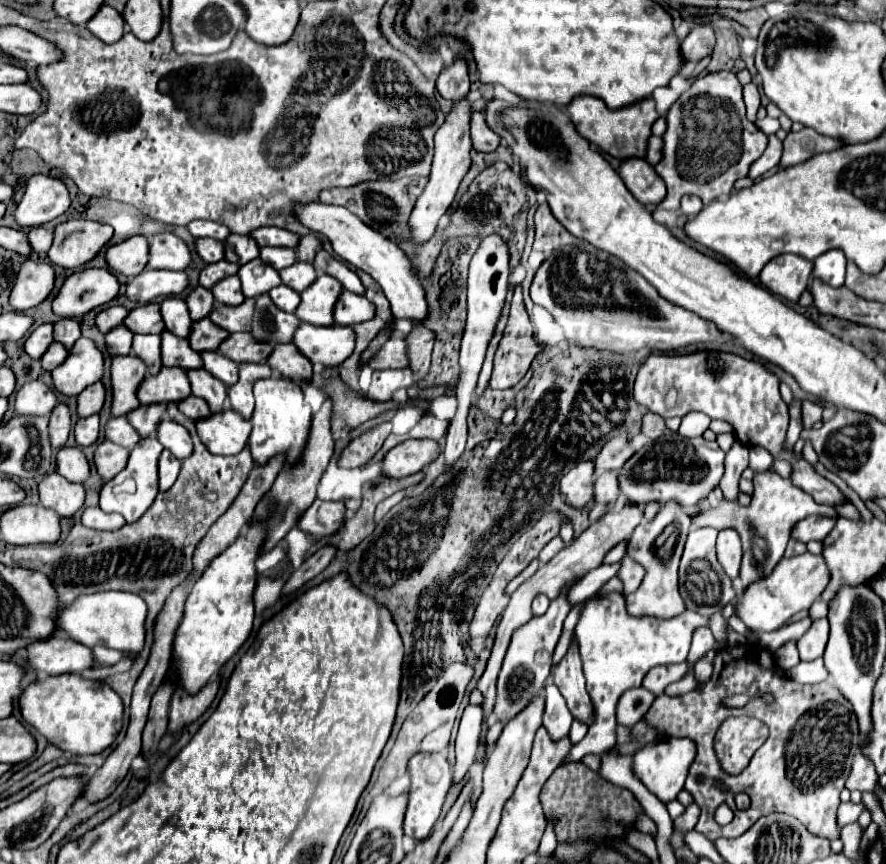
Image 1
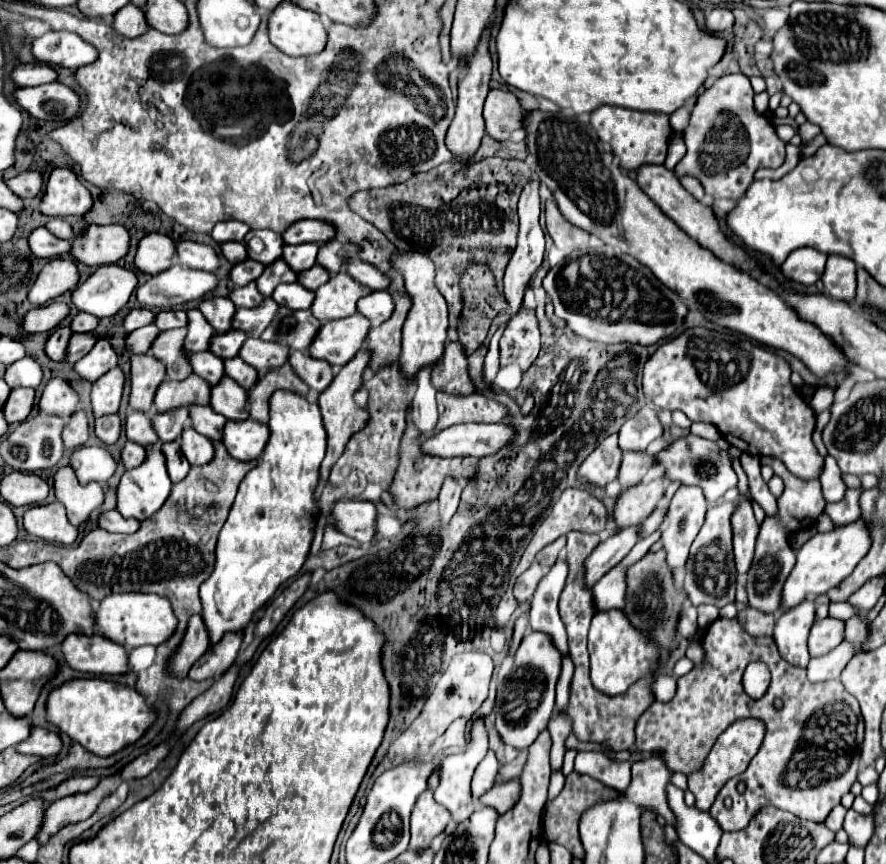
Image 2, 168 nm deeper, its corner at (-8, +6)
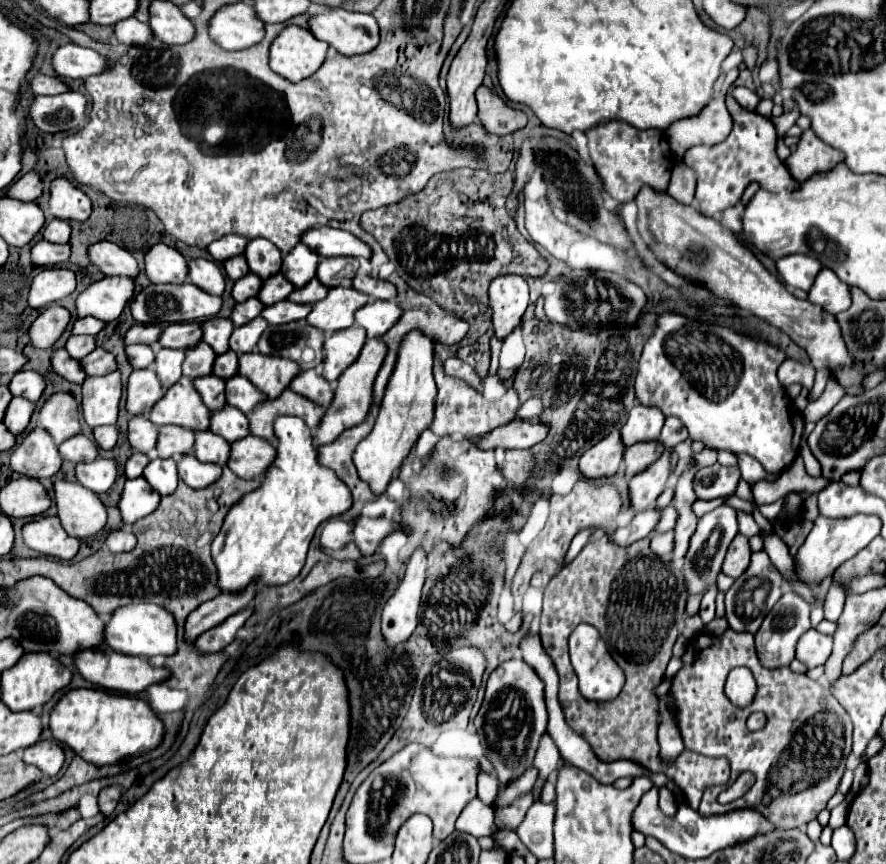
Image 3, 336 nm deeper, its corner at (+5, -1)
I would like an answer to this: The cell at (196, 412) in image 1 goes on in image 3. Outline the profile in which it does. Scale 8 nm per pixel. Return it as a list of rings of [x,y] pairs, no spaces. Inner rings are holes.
[[[196,431],[194,433],[194,455],[200,461],[226,465],[228,461],[228,441],[224,441],[220,435],[214,435],[212,431]]]

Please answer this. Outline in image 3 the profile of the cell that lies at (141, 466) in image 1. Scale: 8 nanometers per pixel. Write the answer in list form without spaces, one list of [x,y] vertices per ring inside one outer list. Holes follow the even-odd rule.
[[[144,477],[126,479],[124,491],[118,501],[118,509],[124,525],[132,525],[138,519],[150,515],[160,503],[160,493],[156,493]]]

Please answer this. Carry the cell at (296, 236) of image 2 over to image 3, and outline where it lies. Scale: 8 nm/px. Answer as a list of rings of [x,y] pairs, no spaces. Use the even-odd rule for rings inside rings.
[[[312,227],[306,229],[300,237],[300,243],[310,247],[320,257],[338,257],[338,255],[352,255],[352,257],[370,257],[368,245],[360,243],[352,233],[334,229],[334,227]]]

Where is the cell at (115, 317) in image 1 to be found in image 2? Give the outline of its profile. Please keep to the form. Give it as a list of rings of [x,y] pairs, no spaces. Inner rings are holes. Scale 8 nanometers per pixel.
[[[139,308],[139,310],[133,310],[125,316],[125,330],[127,332],[133,332],[141,326],[149,326],[155,322],[155,312],[151,310],[145,310],[145,308]]]

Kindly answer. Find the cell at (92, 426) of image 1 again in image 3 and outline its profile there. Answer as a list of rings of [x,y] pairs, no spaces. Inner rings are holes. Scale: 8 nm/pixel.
[[[96,427],[94,429],[94,439],[98,443],[100,449],[112,449],[116,445],[116,439],[118,439],[118,431],[116,427]]]

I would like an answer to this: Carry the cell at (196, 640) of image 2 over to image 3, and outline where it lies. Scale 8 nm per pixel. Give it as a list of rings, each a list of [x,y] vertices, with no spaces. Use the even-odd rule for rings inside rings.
[[[248,589],[248,593],[240,593],[240,597],[228,597],[222,595],[214,597],[212,601],[202,603],[198,609],[194,609],[184,625],[184,641],[186,645],[192,645],[204,631],[224,623],[230,615],[246,609],[254,597],[256,589]]]

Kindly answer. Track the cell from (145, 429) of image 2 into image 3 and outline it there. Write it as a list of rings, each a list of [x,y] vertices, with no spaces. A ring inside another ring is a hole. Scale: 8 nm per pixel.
[[[136,415],[128,421],[128,441],[134,451],[148,453],[150,449],[154,449],[156,437],[158,437],[158,427],[152,425],[148,417]]]

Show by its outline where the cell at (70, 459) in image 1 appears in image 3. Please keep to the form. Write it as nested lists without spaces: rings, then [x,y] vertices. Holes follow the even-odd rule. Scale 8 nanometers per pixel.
[[[98,457],[90,463],[76,465],[76,481],[94,493],[108,491],[114,483],[116,475],[118,475],[118,471],[116,471],[116,463],[112,459]]]

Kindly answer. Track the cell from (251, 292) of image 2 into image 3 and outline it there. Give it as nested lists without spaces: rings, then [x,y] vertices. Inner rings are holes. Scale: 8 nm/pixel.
[[[250,297],[248,301],[234,305],[230,319],[232,319],[232,323],[234,323],[236,327],[240,327],[240,325],[252,321],[252,317],[258,317],[262,307],[264,307],[264,305],[260,305],[260,301],[258,301],[256,297]]]

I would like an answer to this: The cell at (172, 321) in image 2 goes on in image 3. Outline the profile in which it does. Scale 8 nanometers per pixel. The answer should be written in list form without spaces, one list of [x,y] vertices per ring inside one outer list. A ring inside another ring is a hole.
[[[180,323],[180,325],[168,325],[158,339],[160,347],[172,347],[172,349],[186,349],[190,345],[196,345],[200,341],[200,325],[198,323]]]

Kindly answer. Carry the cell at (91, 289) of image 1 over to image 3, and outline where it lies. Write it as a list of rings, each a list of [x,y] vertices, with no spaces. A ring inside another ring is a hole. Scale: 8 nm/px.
[[[104,277],[90,283],[76,299],[78,317],[96,317],[100,321],[114,321],[120,317],[124,305],[134,295],[134,281],[130,277]]]

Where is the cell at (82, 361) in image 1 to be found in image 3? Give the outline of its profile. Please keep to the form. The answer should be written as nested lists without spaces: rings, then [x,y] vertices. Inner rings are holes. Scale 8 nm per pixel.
[[[96,347],[92,353],[88,353],[84,359],[80,359],[80,367],[88,377],[106,375],[116,369],[116,359],[112,353]]]

